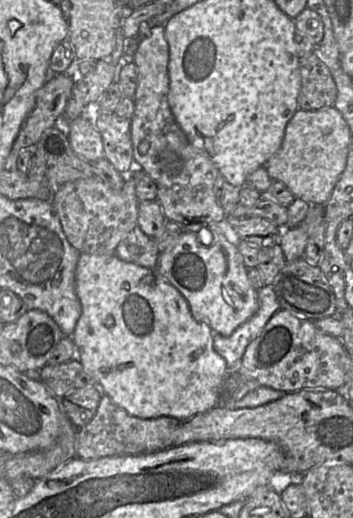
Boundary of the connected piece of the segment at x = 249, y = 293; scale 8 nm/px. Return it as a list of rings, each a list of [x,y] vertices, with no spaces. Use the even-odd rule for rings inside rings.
[[[226,223],[202,226],[207,226],[207,231],[212,236],[212,244],[202,245],[195,233],[183,229],[179,238],[167,250],[160,253],[157,271],[183,295],[196,321],[204,322],[214,333],[228,337],[257,311],[258,290],[252,286],[248,278],[248,268],[243,263],[235,239],[226,229]]]

